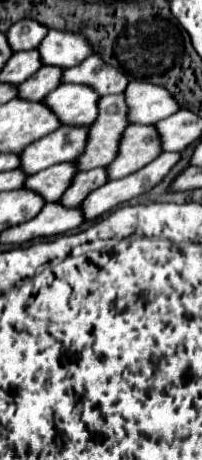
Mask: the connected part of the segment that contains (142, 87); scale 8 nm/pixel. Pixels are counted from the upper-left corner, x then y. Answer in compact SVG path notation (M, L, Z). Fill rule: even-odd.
M130 82L124 100L128 102L128 124L156 124L180 110L168 90L148 82Z

